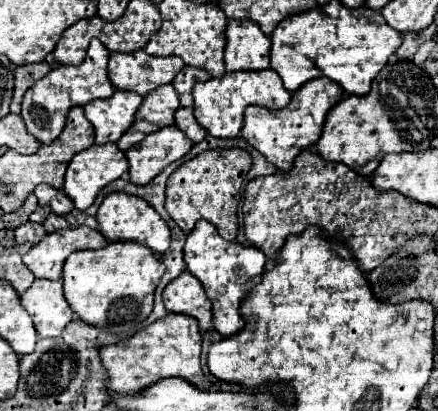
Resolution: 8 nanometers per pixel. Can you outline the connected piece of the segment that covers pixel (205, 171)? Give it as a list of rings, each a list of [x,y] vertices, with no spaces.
[[[208,149],[194,159],[182,163],[166,183],[166,211],[176,221],[176,225],[190,233],[200,219],[210,221],[218,227],[218,233],[226,241],[234,241],[238,233],[236,207],[240,203],[240,189],[246,173],[252,167],[252,159],[242,149]]]

